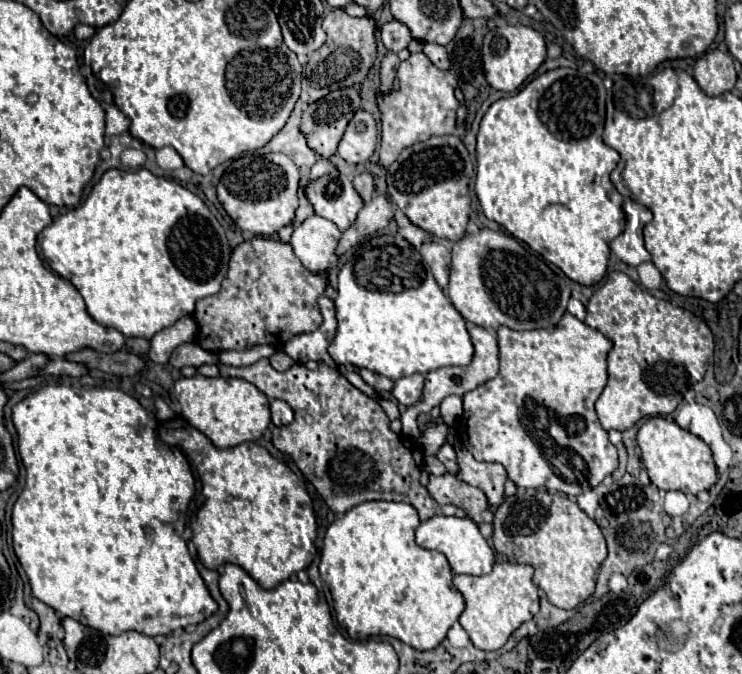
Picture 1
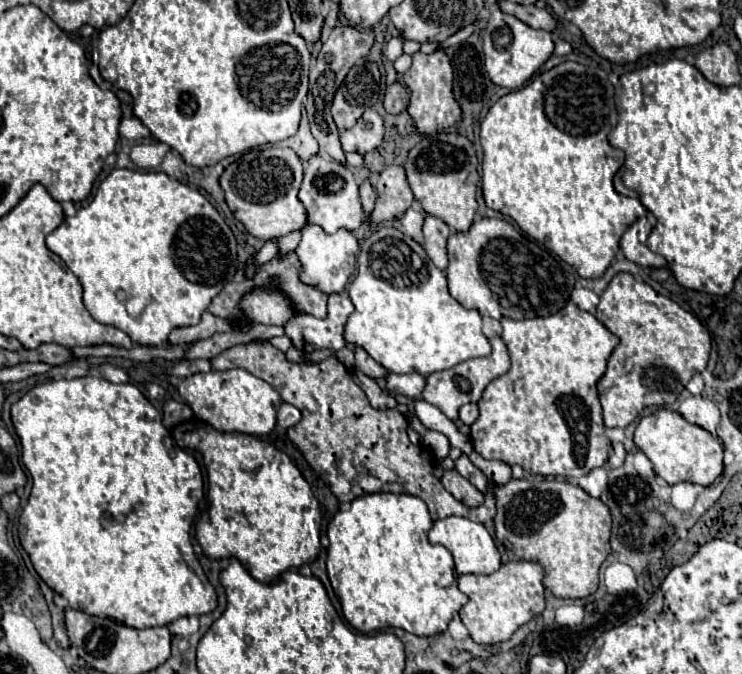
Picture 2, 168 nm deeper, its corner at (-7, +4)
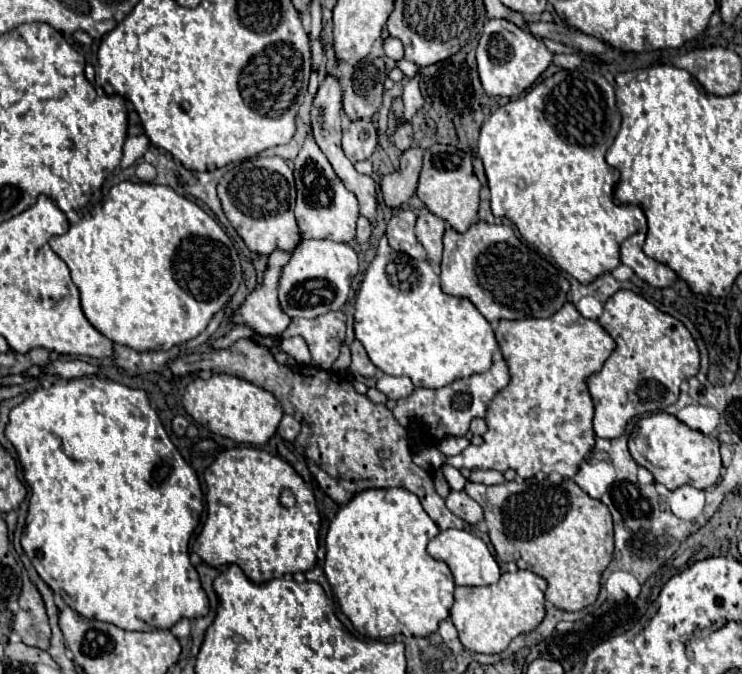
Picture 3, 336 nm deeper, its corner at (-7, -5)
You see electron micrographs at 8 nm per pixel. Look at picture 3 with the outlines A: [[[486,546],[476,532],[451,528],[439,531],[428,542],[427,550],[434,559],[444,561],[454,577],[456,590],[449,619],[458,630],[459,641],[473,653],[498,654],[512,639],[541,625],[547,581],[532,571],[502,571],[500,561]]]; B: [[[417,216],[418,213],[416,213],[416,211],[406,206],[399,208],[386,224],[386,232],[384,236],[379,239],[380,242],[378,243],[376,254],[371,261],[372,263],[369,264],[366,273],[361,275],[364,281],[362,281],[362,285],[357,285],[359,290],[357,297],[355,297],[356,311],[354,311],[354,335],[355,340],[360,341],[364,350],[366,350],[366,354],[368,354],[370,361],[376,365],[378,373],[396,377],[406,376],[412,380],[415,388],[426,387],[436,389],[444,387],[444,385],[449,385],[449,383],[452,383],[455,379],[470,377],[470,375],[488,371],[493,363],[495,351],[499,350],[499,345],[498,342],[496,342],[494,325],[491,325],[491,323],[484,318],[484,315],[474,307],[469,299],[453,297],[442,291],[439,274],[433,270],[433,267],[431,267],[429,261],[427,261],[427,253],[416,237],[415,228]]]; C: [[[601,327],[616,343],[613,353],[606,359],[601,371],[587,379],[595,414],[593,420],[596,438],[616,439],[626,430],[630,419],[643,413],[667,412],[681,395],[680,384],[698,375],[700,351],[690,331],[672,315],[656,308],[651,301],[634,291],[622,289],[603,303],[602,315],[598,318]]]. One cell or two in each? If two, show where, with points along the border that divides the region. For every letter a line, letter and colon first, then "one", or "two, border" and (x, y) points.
A: two, border (502, 571), (499, 578), (491, 584), (456, 586)
B: two, border (384, 236), (387, 242), (394, 248), (414, 258), (426, 260)
C: one

